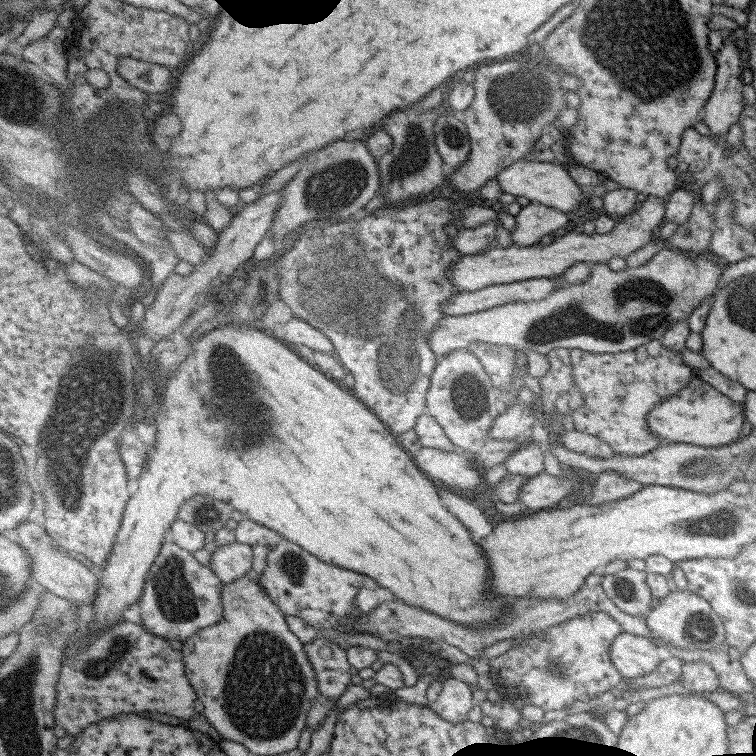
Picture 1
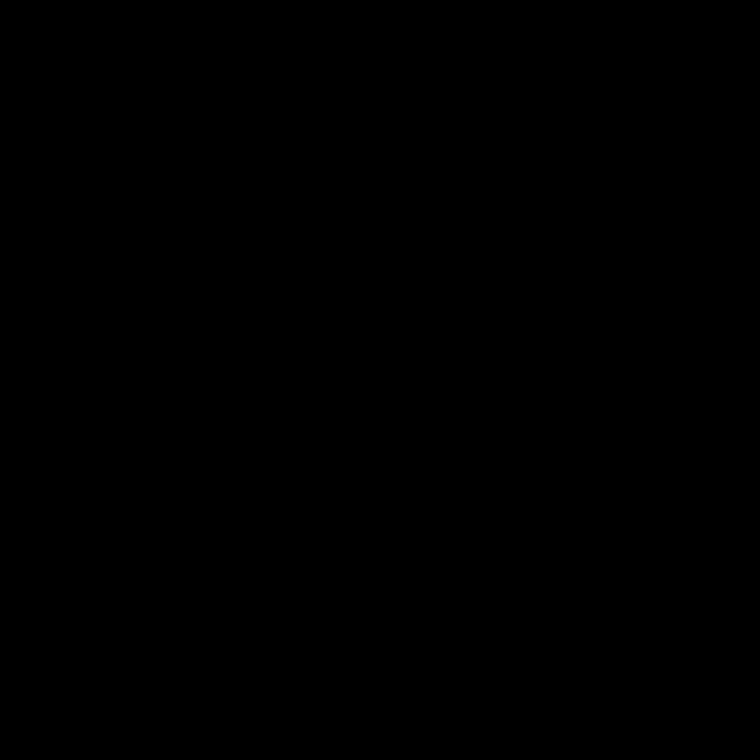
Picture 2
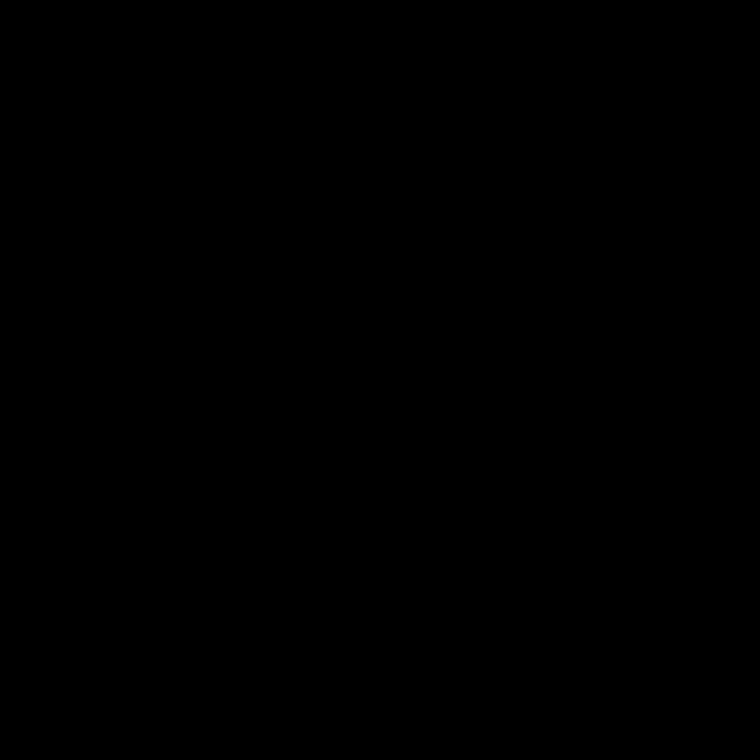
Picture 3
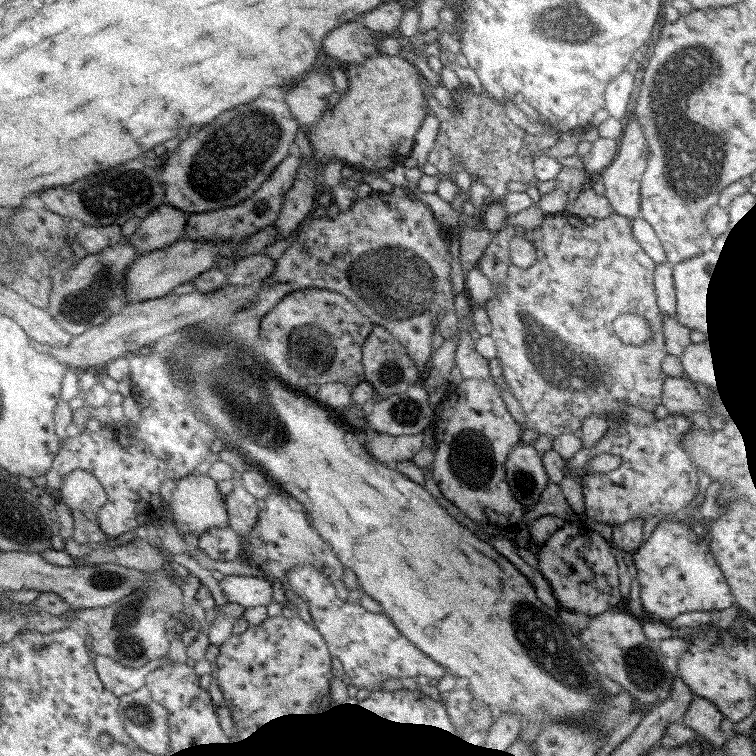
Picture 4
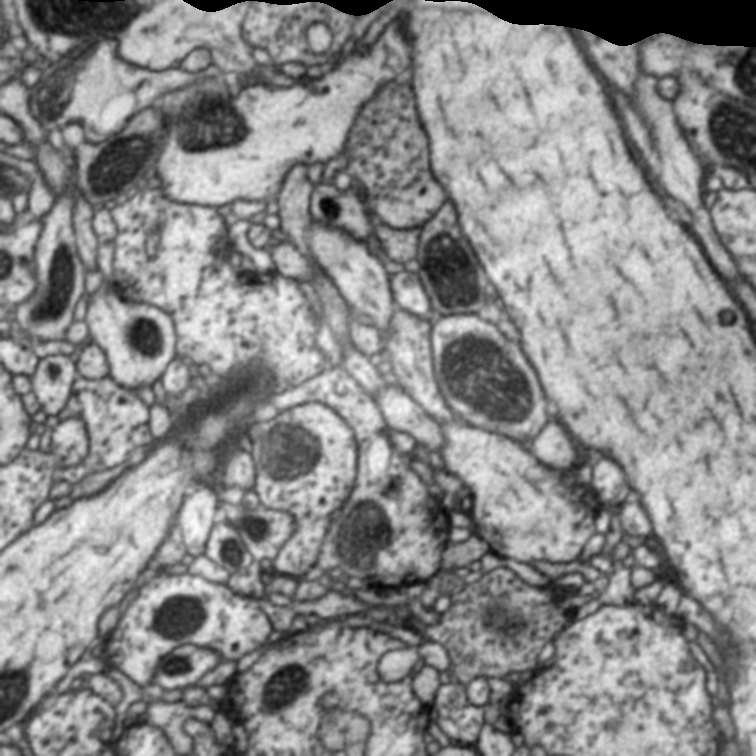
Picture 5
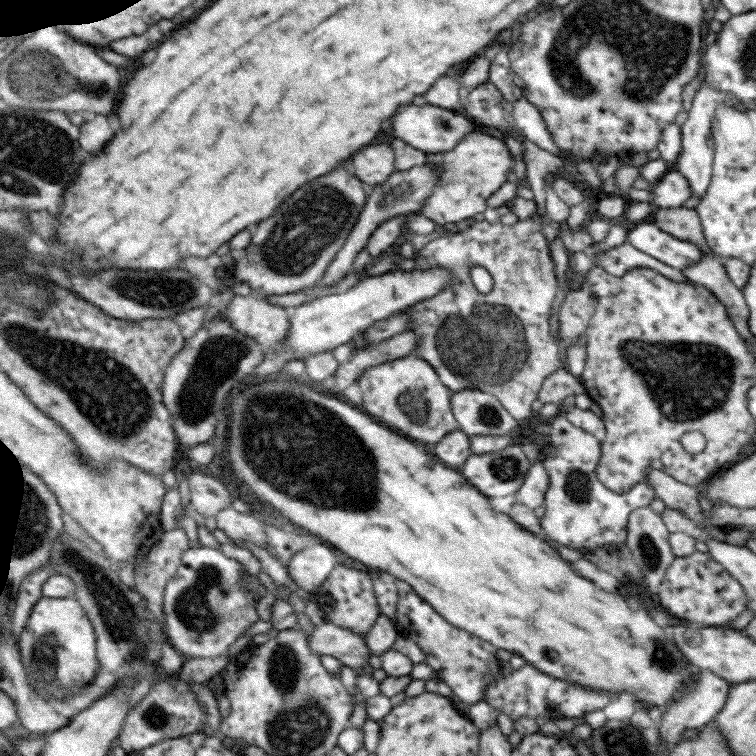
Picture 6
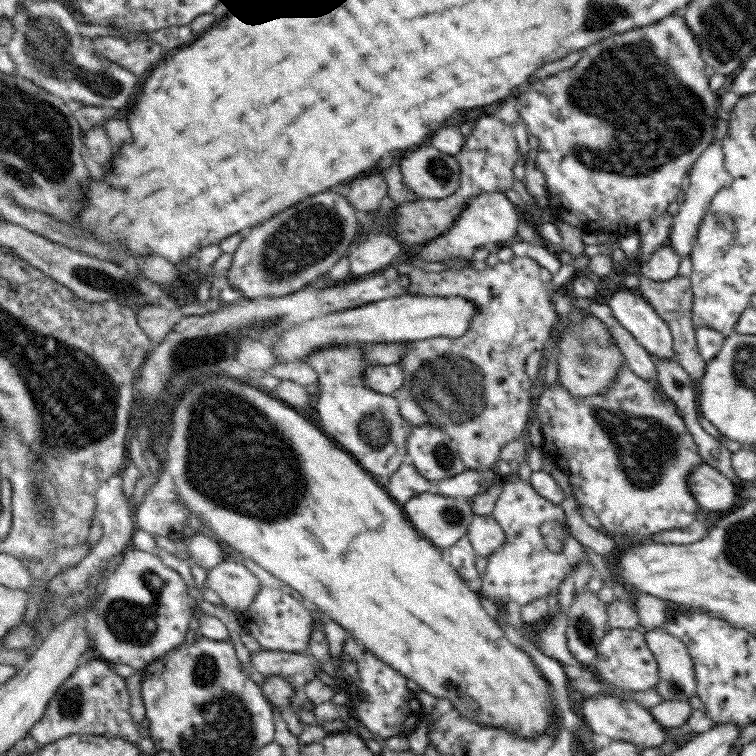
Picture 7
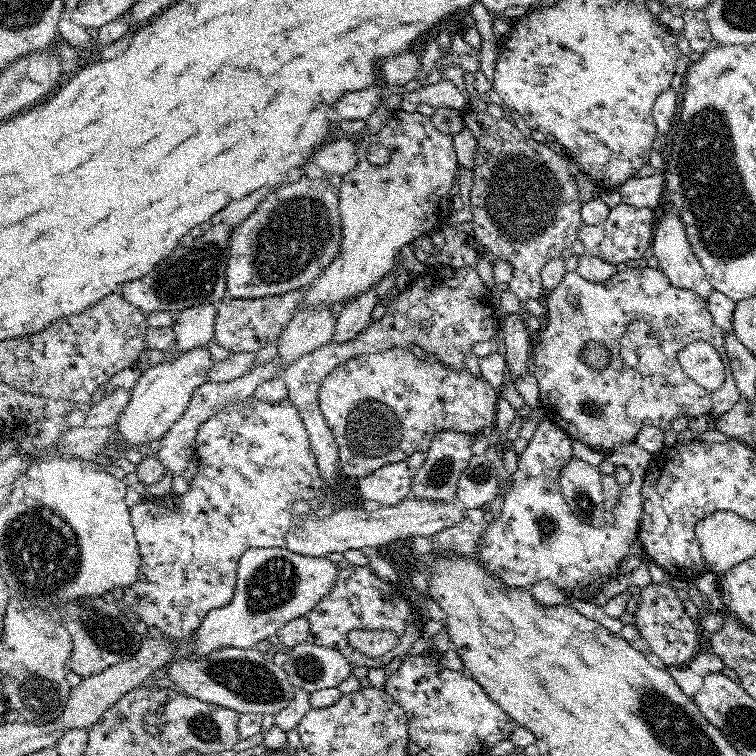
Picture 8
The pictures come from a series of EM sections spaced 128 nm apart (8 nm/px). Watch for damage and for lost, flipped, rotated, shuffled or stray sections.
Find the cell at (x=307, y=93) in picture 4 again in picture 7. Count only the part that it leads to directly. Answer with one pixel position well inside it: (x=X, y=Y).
(x=367, y=194)

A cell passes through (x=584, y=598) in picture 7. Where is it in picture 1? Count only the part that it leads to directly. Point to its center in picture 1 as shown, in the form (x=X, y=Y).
(x=629, y=589)

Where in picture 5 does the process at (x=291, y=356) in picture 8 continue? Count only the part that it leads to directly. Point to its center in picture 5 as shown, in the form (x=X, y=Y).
(x=401, y=414)

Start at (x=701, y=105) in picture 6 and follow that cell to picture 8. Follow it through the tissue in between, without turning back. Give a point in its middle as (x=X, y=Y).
(x=671, y=246)

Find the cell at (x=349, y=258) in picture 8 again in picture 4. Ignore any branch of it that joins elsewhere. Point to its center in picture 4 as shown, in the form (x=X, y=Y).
(x=375, y=127)

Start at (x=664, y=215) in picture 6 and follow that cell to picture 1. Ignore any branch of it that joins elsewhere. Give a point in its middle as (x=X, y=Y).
(x=693, y=236)

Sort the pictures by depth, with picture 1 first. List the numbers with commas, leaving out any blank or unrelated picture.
1, 7, 6, 4, 5, 8

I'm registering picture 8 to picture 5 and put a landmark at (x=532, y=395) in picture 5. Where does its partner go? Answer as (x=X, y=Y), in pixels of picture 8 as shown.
(x=296, y=187)

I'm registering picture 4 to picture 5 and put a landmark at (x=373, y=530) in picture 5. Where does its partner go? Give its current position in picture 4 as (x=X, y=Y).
(x=384, y=272)

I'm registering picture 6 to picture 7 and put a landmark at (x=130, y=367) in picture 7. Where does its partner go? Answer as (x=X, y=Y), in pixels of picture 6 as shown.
(x=167, y=367)

